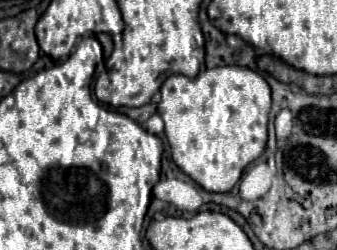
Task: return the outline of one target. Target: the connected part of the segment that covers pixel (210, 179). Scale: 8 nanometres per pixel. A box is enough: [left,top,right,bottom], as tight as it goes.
[157,66,271,192]

